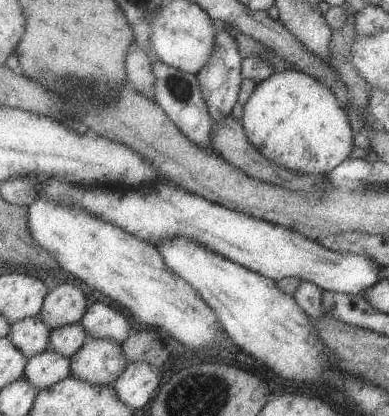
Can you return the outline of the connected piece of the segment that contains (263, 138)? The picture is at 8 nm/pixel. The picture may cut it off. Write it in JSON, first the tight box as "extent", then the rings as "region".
{"extent":[241,69,355,175],"region":[[[298,69],[274,72],[268,79],[261,81],[255,87],[254,93],[252,93],[251,98],[248,99],[243,107],[243,118],[241,122],[243,123],[246,137],[250,140],[250,143],[266,159],[273,161],[276,165],[279,165],[279,167],[306,175],[326,175],[329,171],[332,171],[332,168],[340,165],[346,158],[348,158],[352,153],[352,149],[354,149],[355,133],[350,126],[349,115],[347,114],[346,109],[343,109],[331,89],[328,89],[328,87],[326,87],[320,80],[317,80],[315,77]]]}

